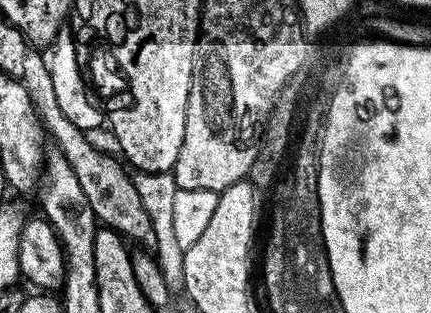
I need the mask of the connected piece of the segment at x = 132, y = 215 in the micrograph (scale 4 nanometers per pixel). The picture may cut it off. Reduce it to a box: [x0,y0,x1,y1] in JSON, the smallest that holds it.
[20,46,158,251]

